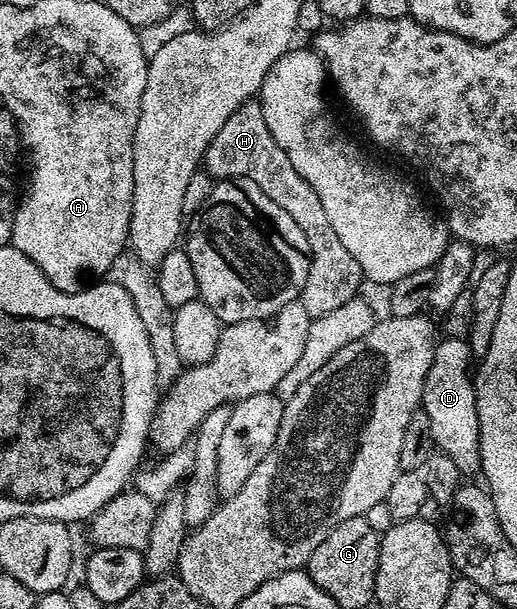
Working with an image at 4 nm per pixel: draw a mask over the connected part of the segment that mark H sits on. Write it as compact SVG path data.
M259 100L245 101L228 116L226 123L222 123L220 130L206 147L202 165L213 179L245 177L258 183L262 192L274 199L274 203L278 203L278 207L282 207L282 211L286 211L286 215L290 215L294 223L298 223L302 235L306 235L306 252L310 263L306 287L300 292L299 300L304 302L306 311L313 319L326 316L360 293L362 274L358 261L346 249L342 240L338 239L334 227L330 227L330 219L326 216L322 199L318 199L314 187L310 187L310 183L306 183L306 179L302 179L302 175L294 171L294 163L286 159L286 151L282 151L274 135L270 135L270 127L266 127Z

